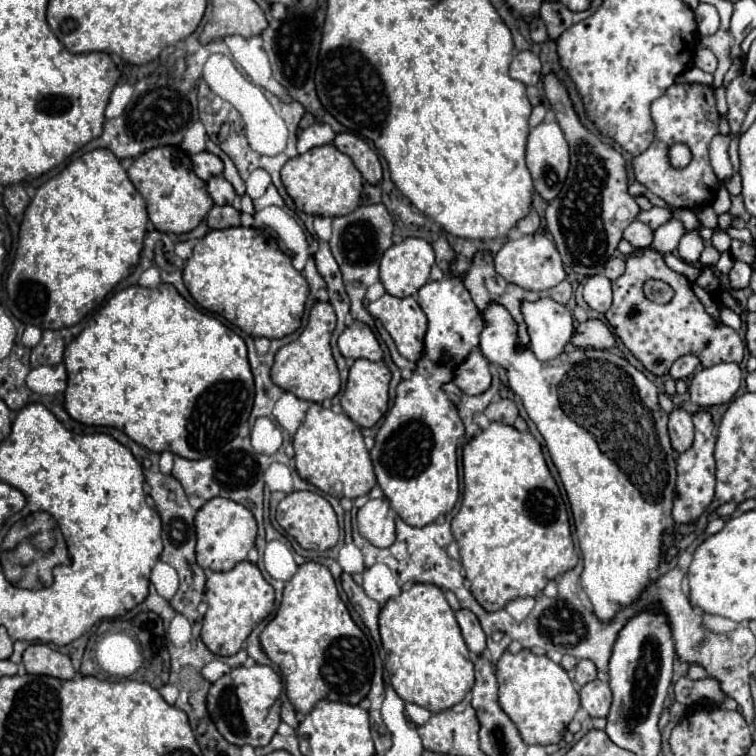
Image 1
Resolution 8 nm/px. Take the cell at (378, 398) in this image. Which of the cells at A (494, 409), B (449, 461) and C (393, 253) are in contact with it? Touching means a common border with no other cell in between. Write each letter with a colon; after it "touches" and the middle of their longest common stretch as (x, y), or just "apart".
A: apart
B: touches (386, 412)
C: apart

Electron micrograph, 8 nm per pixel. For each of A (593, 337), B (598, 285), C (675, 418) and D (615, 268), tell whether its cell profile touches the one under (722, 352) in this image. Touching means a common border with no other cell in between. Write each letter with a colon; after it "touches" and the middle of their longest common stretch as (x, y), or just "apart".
A: touches (612, 331)
B: touches (612, 297)
C: apart
D: touches (623, 272)

